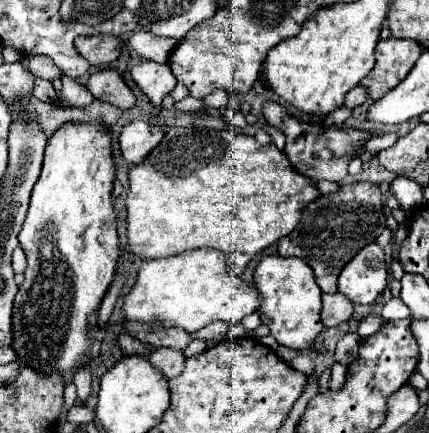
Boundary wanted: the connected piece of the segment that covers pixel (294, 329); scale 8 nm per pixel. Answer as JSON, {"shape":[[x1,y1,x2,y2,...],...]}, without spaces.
{"shape":[[277,255,263,257,263,261,255,269,255,287,261,293,261,307,257,309,263,325,269,327,269,335,277,339,279,345,285,345,289,349,307,349,313,345,315,337,321,333,323,323,321,323,321,289,317,289,313,271,305,261,297,261,297,257,289,259,279,259]]}

